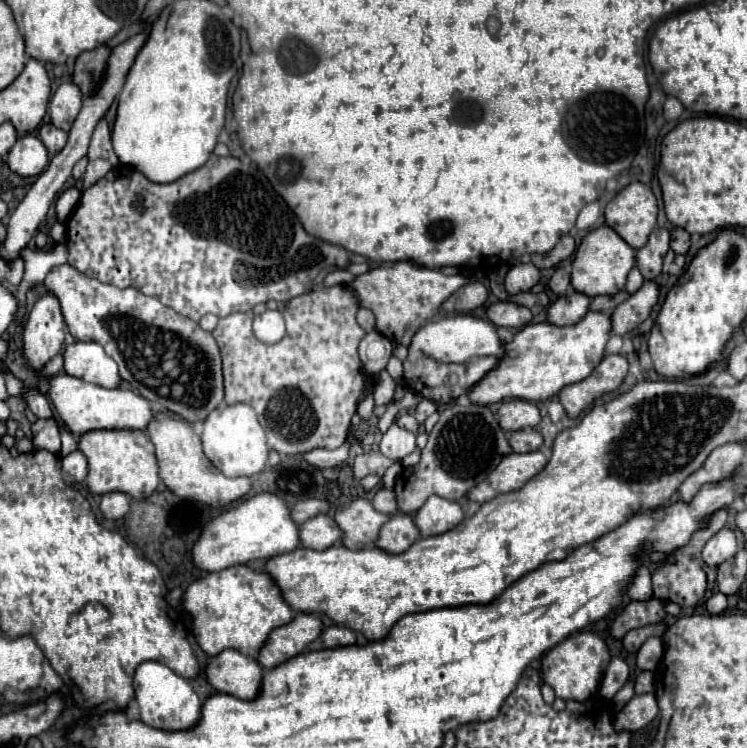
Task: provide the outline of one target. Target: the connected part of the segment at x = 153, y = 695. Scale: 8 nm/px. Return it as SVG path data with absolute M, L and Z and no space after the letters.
M144 662L136 668L134 674L134 692L136 702L140 706L140 720L152 728L160 730L186 730L194 726L200 718L200 698L194 692L192 684L174 674L166 664L162 662Z

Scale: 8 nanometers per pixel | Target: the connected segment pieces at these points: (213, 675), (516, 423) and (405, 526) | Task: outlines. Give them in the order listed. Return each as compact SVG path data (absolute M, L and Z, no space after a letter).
M228 648L218 656L208 658L206 680L218 692L232 694L242 700L252 700L260 690L262 668L254 658Z
M508 400L498 408L498 422L504 432L532 428L540 422L540 410L536 404L526 400Z
M396 512L392 520L388 520L374 542L374 546L380 546L380 550L388 550L388 554L402 554L412 546L414 540L418 540L418 530L412 522L410 514Z

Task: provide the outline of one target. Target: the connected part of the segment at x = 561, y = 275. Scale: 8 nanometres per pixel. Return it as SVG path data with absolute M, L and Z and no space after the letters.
M556 268L556 272L552 274L552 278L550 278L550 282L548 282L548 288L550 288L554 294L562 296L562 294L566 294L568 286L570 286L570 274L568 274L564 268Z

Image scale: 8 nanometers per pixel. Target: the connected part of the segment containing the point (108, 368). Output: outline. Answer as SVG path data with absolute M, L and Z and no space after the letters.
M74 342L64 350L64 372L104 388L120 386L116 362L96 342Z

